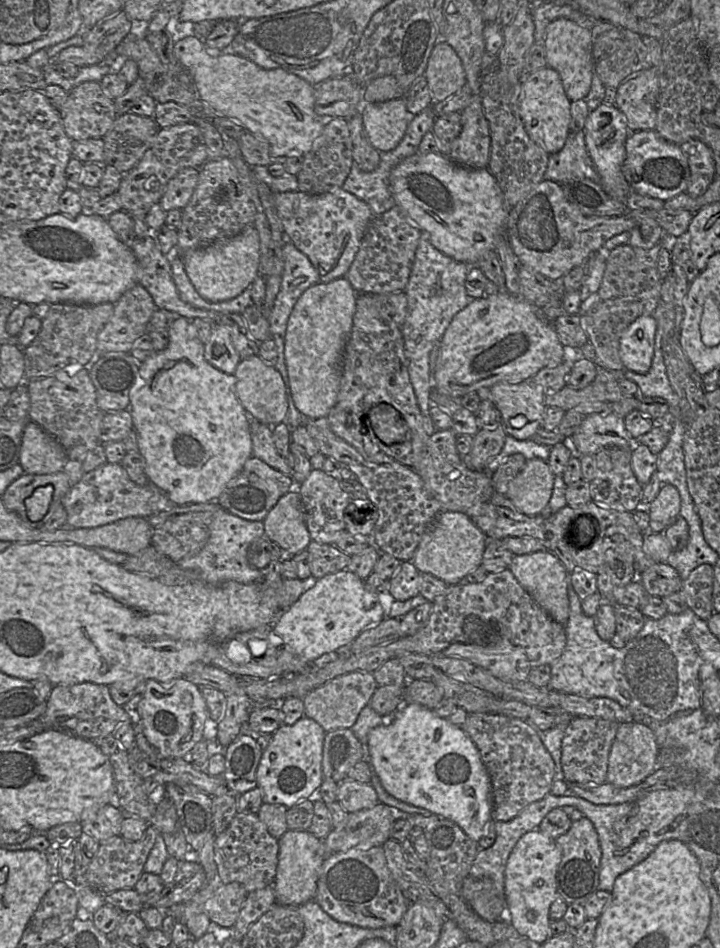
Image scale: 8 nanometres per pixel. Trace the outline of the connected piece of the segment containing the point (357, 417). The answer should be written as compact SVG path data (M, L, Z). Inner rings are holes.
M357 294L353 326L342 356L340 389L327 419L332 431L360 453L373 455L381 451L410 468L419 461L419 455L429 439L410 380L402 330L379 314L368 294ZM379 403L390 404L402 415L410 428L410 440L393 445L381 442L369 417L369 411Z

